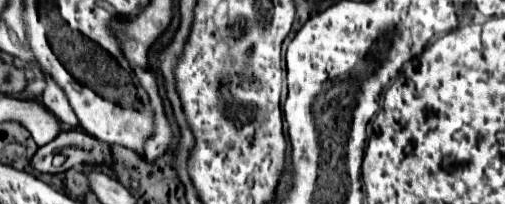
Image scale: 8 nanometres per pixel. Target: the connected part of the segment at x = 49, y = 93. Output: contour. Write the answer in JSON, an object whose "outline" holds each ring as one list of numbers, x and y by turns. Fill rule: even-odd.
{"outline":[[41,69,43,75,45,75,45,89,43,89,43,103,67,125,71,127,79,127,79,121,77,121,77,115,73,113,63,89,49,77,49,73,45,73,45,69]]}

